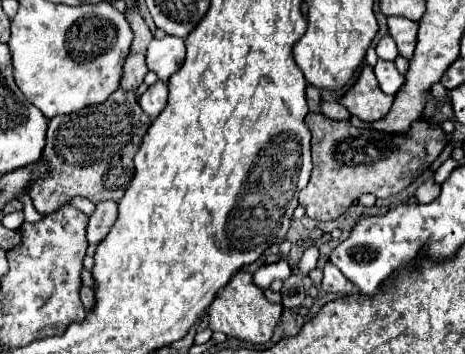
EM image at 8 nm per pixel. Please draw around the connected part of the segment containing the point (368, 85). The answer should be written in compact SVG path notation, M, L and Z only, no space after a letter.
M365 66L355 86L349 88L349 92L339 102L363 122L375 122L381 120L391 110L393 98L381 92L373 68Z

